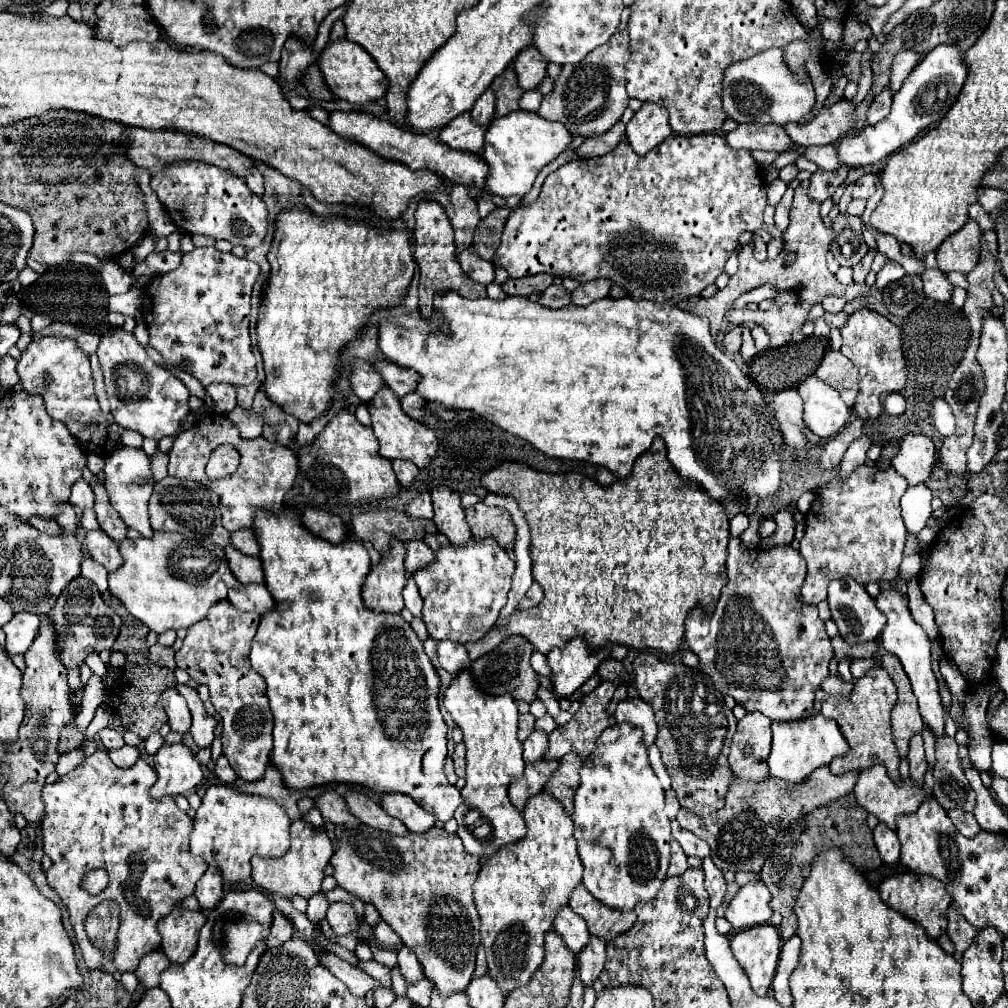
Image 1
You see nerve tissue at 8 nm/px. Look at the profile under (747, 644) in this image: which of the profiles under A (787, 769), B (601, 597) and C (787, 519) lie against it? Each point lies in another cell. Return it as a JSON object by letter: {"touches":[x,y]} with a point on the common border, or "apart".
{"A":{"touches":[793,719]},"B":{"touches":[717,600]},"C":{"touches":[774,546]}}

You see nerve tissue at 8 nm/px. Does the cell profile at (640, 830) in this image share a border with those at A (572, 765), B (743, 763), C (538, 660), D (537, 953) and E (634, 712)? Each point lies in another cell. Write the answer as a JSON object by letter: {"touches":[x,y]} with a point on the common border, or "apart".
{"A":{"touches":[577,787]},"B":"apart","C":"apart","D":{"touches":[576,848]},"E":{"touches":[636,726]}}

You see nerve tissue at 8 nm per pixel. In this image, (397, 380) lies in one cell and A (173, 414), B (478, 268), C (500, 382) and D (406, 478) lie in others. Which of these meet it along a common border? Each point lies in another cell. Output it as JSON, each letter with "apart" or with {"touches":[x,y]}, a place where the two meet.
{"A":"apart","B":"apart","C":{"touches":[405,367]},"D":"apart"}

